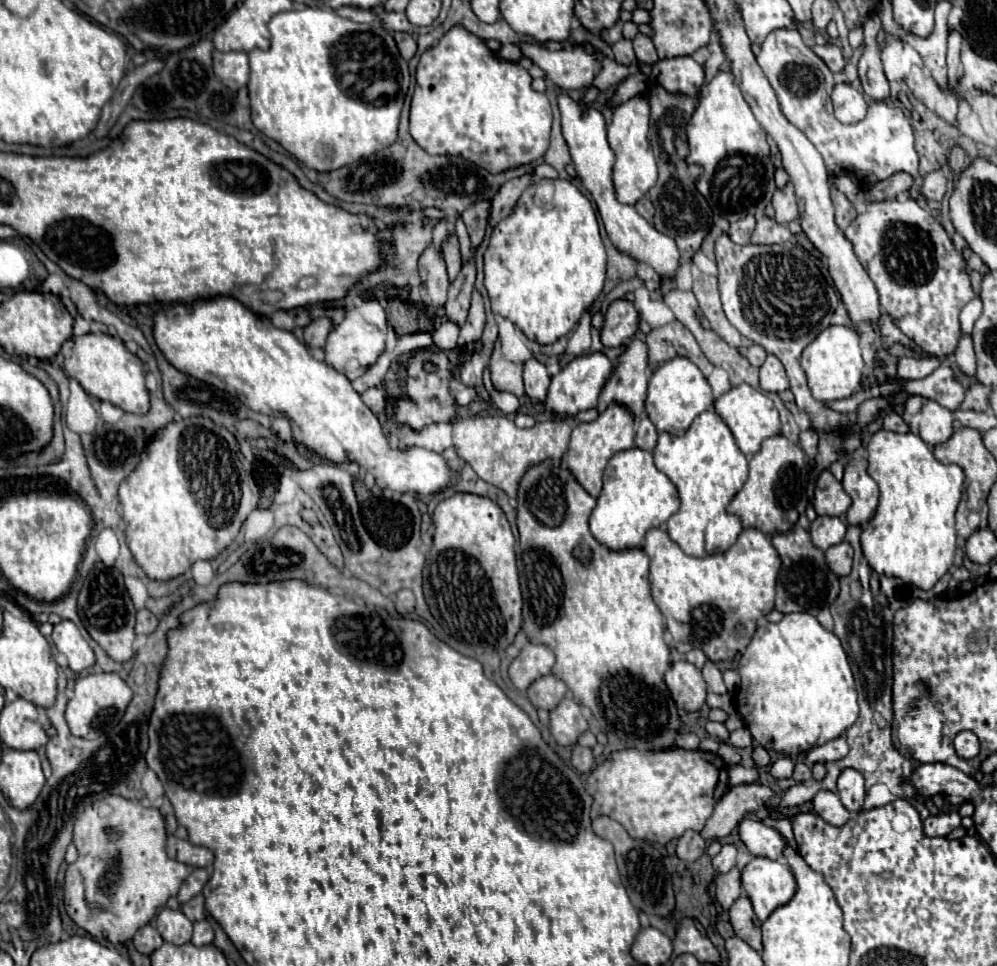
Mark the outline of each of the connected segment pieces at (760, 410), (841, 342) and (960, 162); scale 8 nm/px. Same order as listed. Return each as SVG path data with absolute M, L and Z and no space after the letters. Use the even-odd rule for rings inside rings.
M746 383L738 385L738 387L732 387L728 393L724 393L716 401L714 409L724 419L724 423L730 427L730 431L732 431L732 435L736 439L736 445L746 455L746 459L750 459L756 451L760 451L760 445L762 445L764 439L780 433L778 409L774 407L772 399L768 399L762 391L756 391Z
M830 325L826 327L804 351L802 351L802 369L808 377L808 387L812 391L812 397L816 401L834 401L834 399L846 399L850 397L856 387L862 381L862 355L858 345L858 335L854 329L844 325Z
M952 147L952 155L950 155L950 165L954 171L954 179L958 179L958 173L964 169L964 161L966 161L966 151L962 147Z

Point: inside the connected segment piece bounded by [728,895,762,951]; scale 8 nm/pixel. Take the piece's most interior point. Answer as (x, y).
(746, 926)

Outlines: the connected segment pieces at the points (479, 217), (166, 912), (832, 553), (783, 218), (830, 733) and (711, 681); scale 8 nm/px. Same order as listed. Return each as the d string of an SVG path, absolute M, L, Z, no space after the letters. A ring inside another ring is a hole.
M476 203L476 205L468 207L462 213L462 219L468 227L468 233L470 233L470 239L472 239L472 249L474 249L484 239L486 221L488 221L488 203Z
M164 907L156 917L156 927L164 941L172 945L184 945L192 937L192 921L182 913Z
M846 541L838 543L836 547L830 547L826 551L826 563L828 563L828 567L832 567L834 575L838 575L838 577L848 575L850 567L852 567L852 547Z
M788 183L784 189L778 189L774 193L772 205L776 209L776 221L778 223L790 223L792 219L798 217L798 203L796 203L796 195L794 195L794 187L792 183Z
M788 613L780 623L762 623L746 653L738 661L740 677L748 683L748 705L750 709L740 709L744 725L752 733L754 741L768 751L798 755L836 739L858 719L856 685L848 665L848 657L840 645L840 639L826 631L816 617L808 613Z
M706 661L704 667L702 667L702 673L704 673L704 679L708 683L708 691L710 693L726 693L726 685L722 681L722 675L720 675L720 669L712 663L712 661Z

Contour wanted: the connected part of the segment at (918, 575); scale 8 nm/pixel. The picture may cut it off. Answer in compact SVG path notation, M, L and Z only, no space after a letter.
M880 429L866 449L868 475L880 487L880 501L860 535L864 557L882 575L932 589L954 561L954 515L962 497L964 471L958 465L938 463L928 445L914 433L900 435Z

